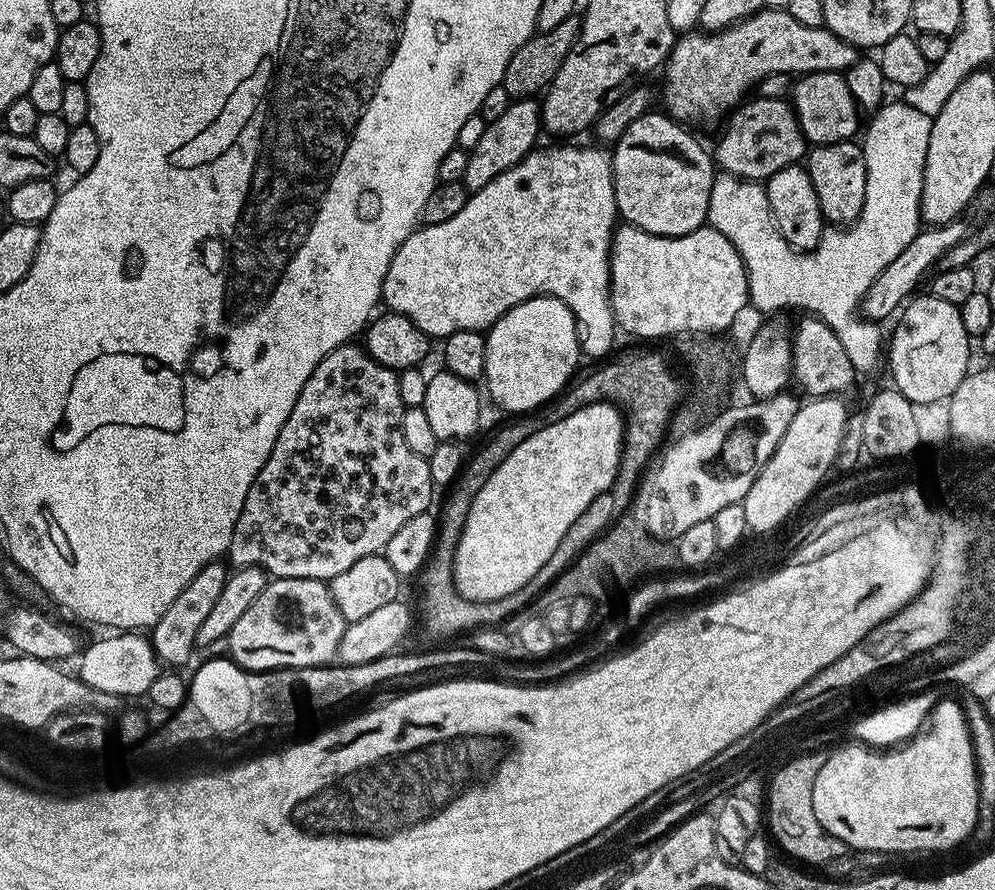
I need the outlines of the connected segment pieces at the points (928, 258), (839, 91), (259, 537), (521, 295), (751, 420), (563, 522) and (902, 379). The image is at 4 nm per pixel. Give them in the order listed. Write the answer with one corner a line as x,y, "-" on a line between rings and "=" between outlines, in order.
957,218
945,224
921,227
914,242
910,242
910,246
906,246
906,250
902,250
902,254
898,254
898,258
894,258
894,262
890,262
890,266
886,266
886,270
882,270
882,274
878,274
874,282
870,282
870,290
866,290
858,309
861,317
873,322
884,322
887,316
895,317
901,305
917,291
915,288
923,282
924,275
926,280
929,273
943,261
944,255
958,242
964,240
969,231
970,224
968,225
964,218
=
809,72
801,75
793,83
790,93
790,103
794,111
796,111
798,126
802,126
802,134
809,145
833,144
834,142
850,140
857,135
856,131
858,131
857,133
861,131
861,109
856,106
854,94
850,94
850,86
846,86
846,78
839,72
=
349,342
338,346
330,354
326,354
326,358
322,358
322,362
314,366
314,374
306,378
306,386
302,386
302,394
298,394
298,402
294,402
294,410
290,418
286,418
286,426
282,426
278,434
278,442
274,442
274,450
270,450
270,458
266,458
266,466
262,466
262,470
256,476
254,486
250,486
246,494
242,514
230,538
230,546
226,553
227,559
236,568
246,566
262,568
272,578
310,578
330,582
338,574
342,574
342,570
350,570
354,562
367,556
383,553
385,546
390,542
390,538
394,538
394,533
398,529
406,526
410,518
415,518
418,514
429,511
433,507
431,504
434,485
430,478
428,461
425,457
414,454
410,446
406,446
406,438
402,434
404,409
402,394
398,394
397,373
379,364
369,354
367,348
359,343
=
552,142
549,148
537,146
529,152
526,158
522,158
522,162
518,162
510,170
498,174
498,178
494,178
486,186
482,186
482,190
471,193
466,206
462,206
462,210
458,210
458,214
454,214
454,218
450,218
450,222
424,224
417,227
416,231
411,232
406,238
406,242
402,242
398,246
398,250
390,262
390,270
386,270
382,300
385,305
388,303
387,311
397,312
410,318
410,322
414,322
414,326
418,326
418,330
425,332
429,338
436,338
436,336
443,338
458,330
484,332
491,328
497,320
501,320
514,305
521,304
523,300
532,300
536,296
553,296
556,300
561,300
572,311
572,316
576,320
576,333
581,353
585,357
604,355
607,357
609,355
607,352
611,350
616,336
618,337
618,325
612,313
612,233
618,227
618,213
614,194
614,178
612,177
612,154
607,147
596,147
600,148
579,148
576,142
=
785,390
768,400
753,399
748,402
752,404
728,408
695,430
680,434
655,462
649,463
640,481
638,504
644,507
642,524
651,536
675,542
689,526
713,520
722,506
743,502
774,450
778,450
782,434
794,422
801,401
790,393
=
613,403
590,404
578,409
560,422
554,422
531,434
519,443
506,460
489,477
482,490
471,500
470,514
454,554
450,573
451,583
461,596
490,602
522,590
554,550
558,542
566,538
566,530
578,522
578,518
604,491
616,481
620,473
620,452
624,448
624,426
626,420
621,409
=
930,294
919,296
909,299
903,305
895,321
896,329
892,336
890,332
890,343
886,348
886,364
892,367
891,383
913,406
951,400
954,390
958,390
970,372
970,337
966,334
966,326
962,326
959,307
942,302
942,298
934,298

